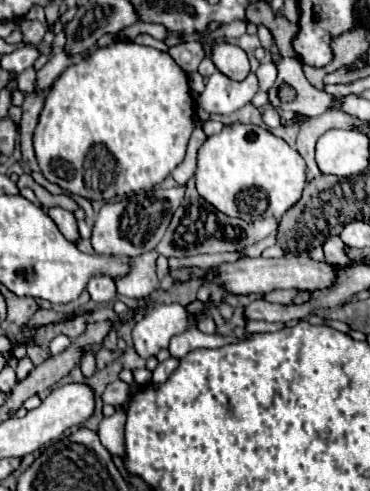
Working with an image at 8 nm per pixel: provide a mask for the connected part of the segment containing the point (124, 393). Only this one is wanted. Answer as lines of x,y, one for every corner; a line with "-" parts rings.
120,380
108,384
104,394
102,394
102,402
104,404
112,404
114,408
118,408
126,398
128,398
128,384
124,384

